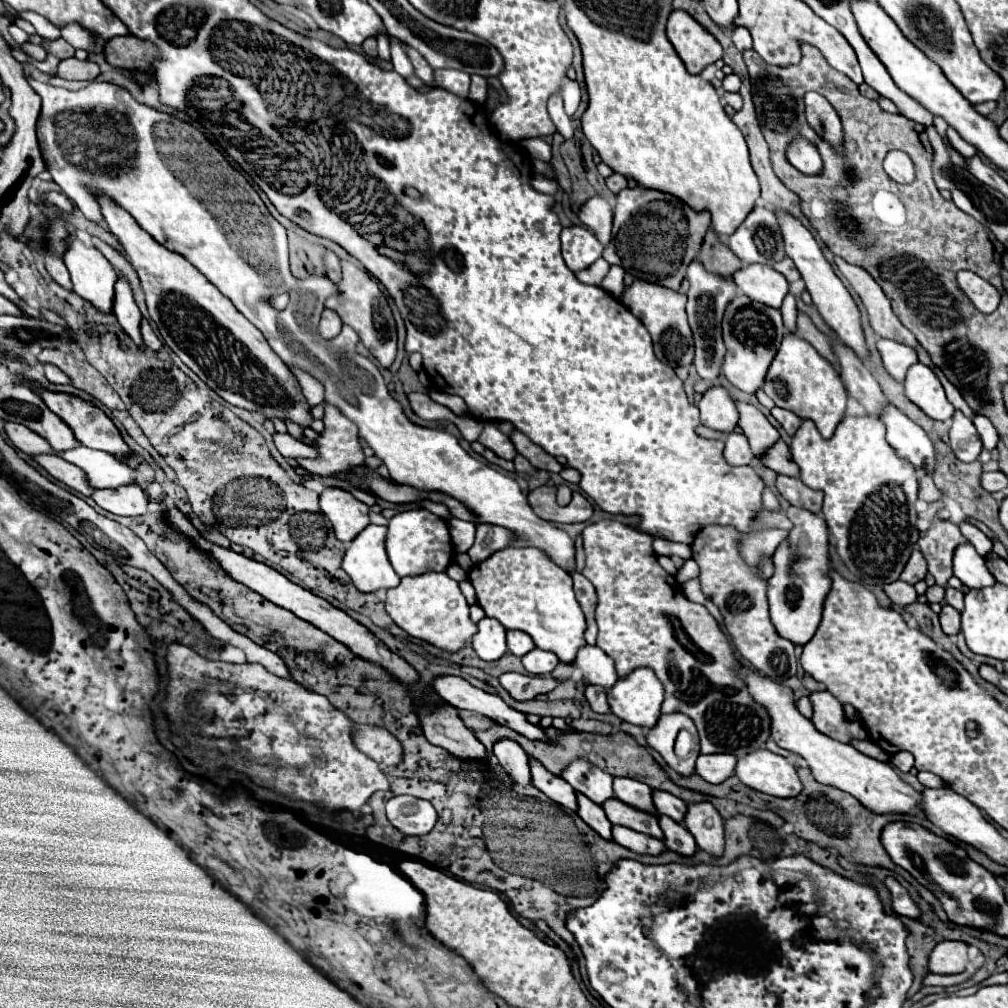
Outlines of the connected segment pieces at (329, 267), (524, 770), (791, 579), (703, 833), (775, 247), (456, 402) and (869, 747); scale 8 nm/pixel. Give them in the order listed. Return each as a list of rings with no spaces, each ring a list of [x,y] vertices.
[[[326,249],[326,255],[324,255],[324,269],[326,269],[326,277],[334,283],[340,281],[340,259]]]
[[[502,739],[494,745],[494,755],[498,757],[500,765],[514,779],[516,785],[522,785],[522,787],[532,785],[528,755],[524,751],[520,751],[518,743],[514,743],[510,739]]]
[[[788,507],[786,517],[794,523],[794,529],[790,531],[788,541],[780,545],[774,555],[776,571],[768,581],[770,619],[780,637],[794,645],[806,645],[816,633],[822,617],[822,603],[830,591],[830,579],[826,575],[830,569],[828,527],[820,517],[800,507]]]
[[[710,803],[690,805],[684,827],[694,835],[698,849],[712,857],[724,855],[724,821]]]
[[[756,207],[746,221],[728,237],[728,247],[744,265],[760,263],[772,267],[784,259],[784,241],[776,215],[766,207]]]
[[[430,389],[430,391],[428,391],[428,395],[430,395],[436,403],[446,405],[446,407],[448,407],[448,409],[452,409],[452,411],[466,411],[466,405],[464,405],[464,401],[462,401],[460,397],[446,395],[446,393],[438,393],[438,391],[434,391],[434,389]]]
[[[856,739],[856,743],[852,743],[852,747],[854,747],[856,751],[860,751],[860,753],[872,757],[872,759],[878,759],[878,761],[884,761],[884,763],[890,761],[890,757],[888,757],[876,743],[872,743],[872,741],[868,741],[868,739],[862,739],[862,741]]]

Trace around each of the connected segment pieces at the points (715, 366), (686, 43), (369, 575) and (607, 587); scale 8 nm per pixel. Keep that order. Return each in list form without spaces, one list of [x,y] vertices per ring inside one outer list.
[[[692,261],[688,267],[688,303],[686,303],[686,313],[688,313],[688,323],[694,333],[694,347],[696,347],[696,357],[694,357],[694,367],[698,375],[704,381],[716,381],[722,369],[722,361],[726,355],[726,347],[722,341],[722,317],[726,305],[738,295],[738,287],[732,279],[722,279],[720,275],[704,271],[704,267],[698,261]]]
[[[672,11],[666,25],[666,35],[686,65],[688,73],[698,75],[704,67],[722,59],[722,47],[696,23],[686,11]]]
[[[368,525],[350,545],[342,561],[342,569],[350,575],[358,591],[374,593],[378,589],[392,589],[400,577],[392,569],[386,555],[386,527]]]
[[[598,521],[584,531],[586,565],[582,575],[594,585],[598,595],[596,623],[598,623],[598,647],[612,657],[618,677],[626,677],[636,667],[648,667],[656,673],[664,685],[664,713],[690,715],[700,733],[702,753],[730,753],[742,759],[744,755],[766,747],[770,739],[770,715],[760,707],[752,695],[748,695],[746,681],[740,677],[742,663],[734,655],[732,645],[718,627],[716,619],[704,605],[692,603],[684,597],[680,583],[662,571],[654,551],[652,535],[626,527],[618,521]]]

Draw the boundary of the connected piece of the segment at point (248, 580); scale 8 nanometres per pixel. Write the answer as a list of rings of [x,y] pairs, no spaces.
[[[170,505],[168,509],[164,509],[164,521],[174,529],[174,531],[180,531],[182,535],[188,535],[188,539],[192,539],[192,543],[196,543],[196,547],[200,547],[200,551],[208,551],[208,555],[212,555],[212,559],[216,559],[220,563],[220,567],[224,567],[224,571],[228,573],[230,579],[236,579],[238,583],[246,585],[248,589],[252,591],[258,591],[258,595],[262,595],[264,599],[268,599],[270,603],[278,605],[278,607],[284,607],[288,611],[292,611],[296,617],[316,625],[318,629],[322,629],[324,633],[328,633],[330,637],[334,637],[336,641],[344,643],[348,649],[352,649],[356,655],[360,655],[362,659],[368,659],[372,663],[380,663],[384,669],[388,669],[394,677],[398,677],[402,683],[414,683],[418,681],[418,673],[404,661],[400,659],[396,653],[388,651],[388,647],[384,647],[384,643],[380,643],[380,639],[376,639],[376,635],[372,635],[364,625],[356,623],[352,617],[348,617],[342,609],[336,609],[332,607],[326,599],[310,593],[308,589],[302,589],[300,585],[292,583],[288,577],[284,577],[282,573],[278,573],[276,569],[264,565],[264,563],[258,563],[254,559],[248,559],[240,553],[234,553],[230,549],[224,549],[220,545],[214,545],[210,541],[206,541],[194,527],[192,523],[178,511],[178,507]]]

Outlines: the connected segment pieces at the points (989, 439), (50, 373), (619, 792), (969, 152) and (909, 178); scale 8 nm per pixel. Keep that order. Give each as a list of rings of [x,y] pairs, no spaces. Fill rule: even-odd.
[[[974,415],[974,419],[972,419],[972,421],[974,421],[974,427],[976,427],[976,431],[978,431],[980,439],[982,439],[984,449],[992,451],[992,449],[996,447],[996,443],[998,443],[998,433],[996,433],[996,429],[992,427],[992,423],[988,421],[988,417]]]
[[[44,365],[44,375],[46,375],[46,379],[48,379],[50,383],[54,383],[54,385],[70,383],[70,379],[68,379],[58,367],[54,367],[54,365]]]
[[[616,777],[614,779],[614,795],[618,801],[628,803],[630,807],[638,807],[638,811],[658,815],[654,801],[652,801],[652,789],[640,781],[636,781],[636,779]]]
[[[948,127],[948,139],[950,139],[952,147],[954,147],[958,153],[962,153],[964,157],[972,157],[972,155],[978,153],[978,149],[976,149],[974,145],[970,145],[968,141],[964,141],[952,127]]]
[[[890,151],[884,159],[884,171],[898,183],[912,183],[914,181],[914,165],[910,157],[902,151]]]

